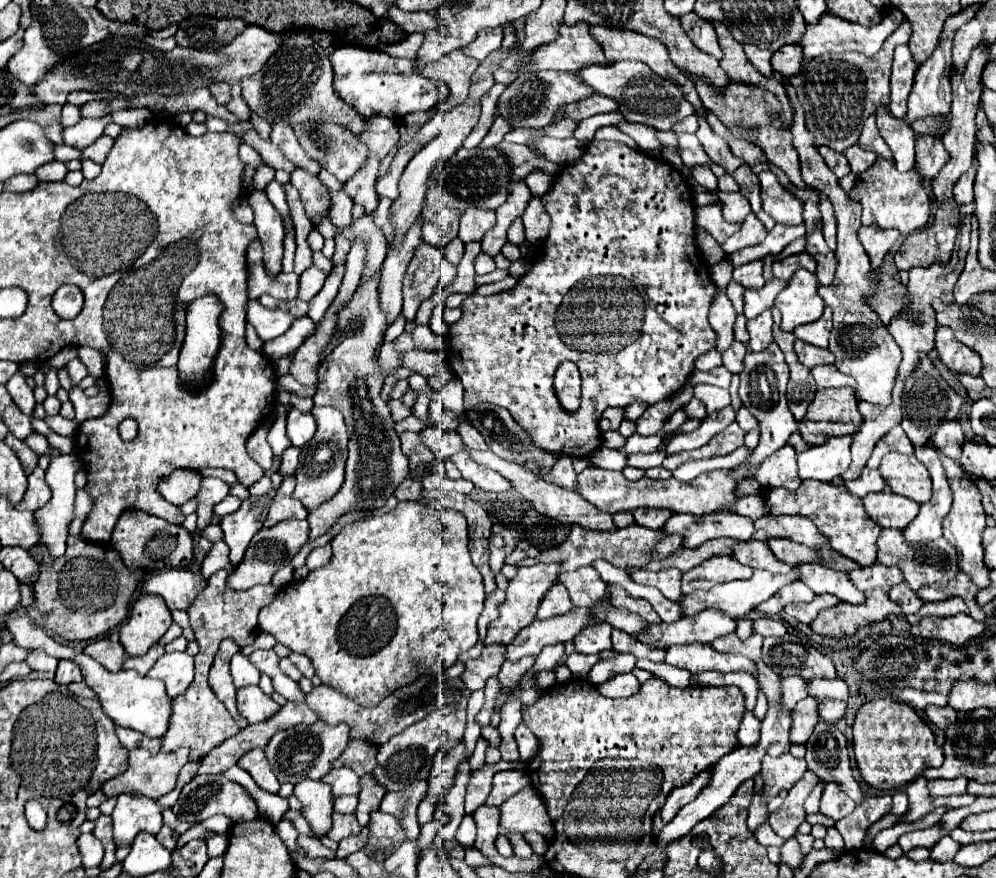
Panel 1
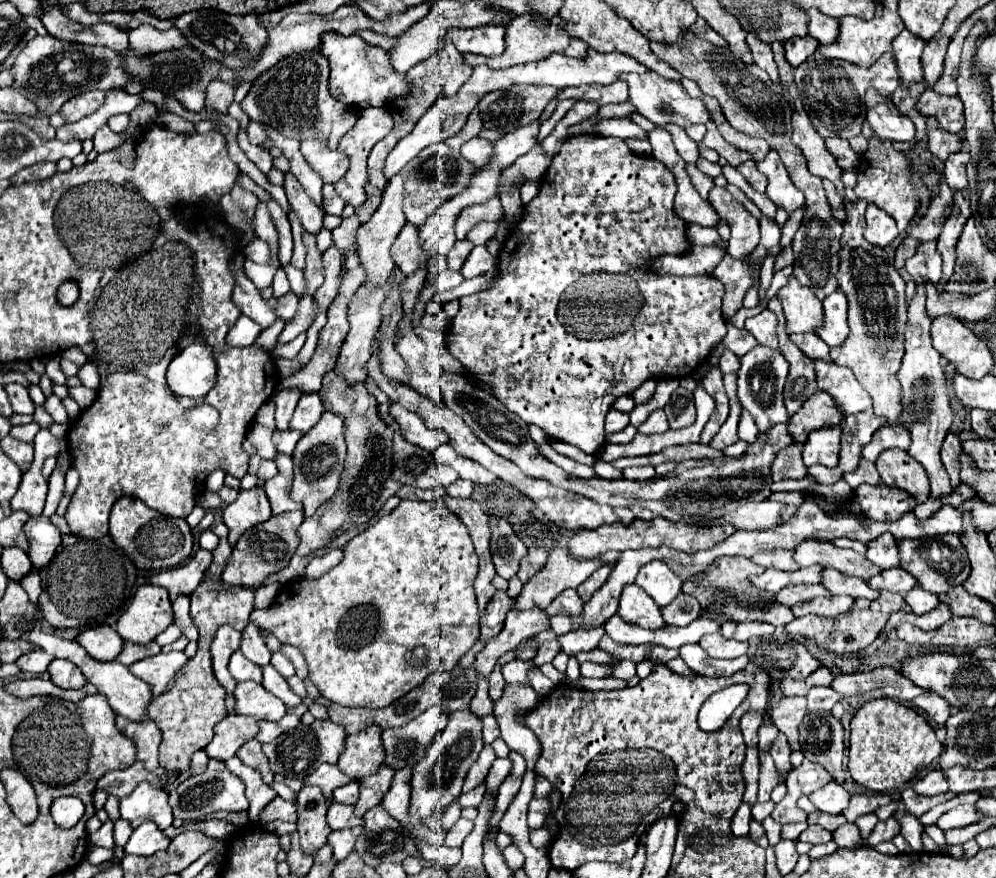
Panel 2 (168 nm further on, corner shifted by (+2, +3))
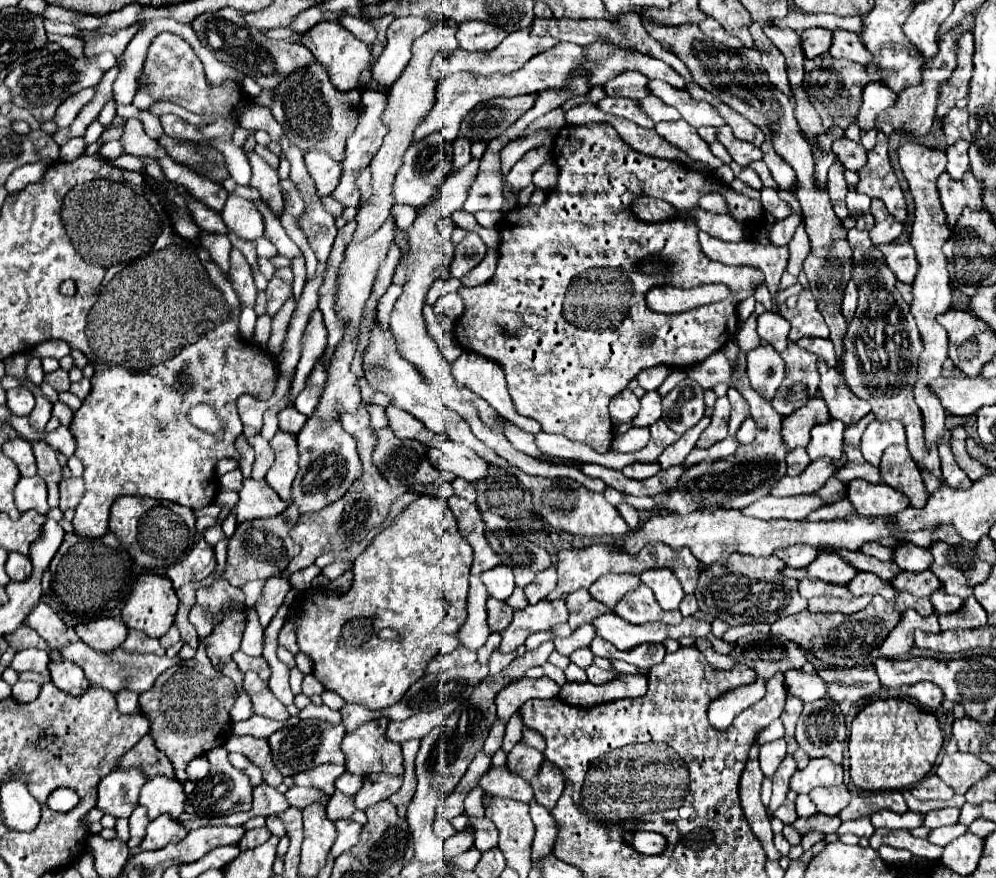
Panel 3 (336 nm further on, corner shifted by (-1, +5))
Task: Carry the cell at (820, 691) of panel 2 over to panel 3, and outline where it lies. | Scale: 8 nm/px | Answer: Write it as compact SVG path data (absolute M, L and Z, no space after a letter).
M789 670L785 674L787 692L801 698L803 702L815 702L827 698L827 684L817 674L805 674L801 670Z

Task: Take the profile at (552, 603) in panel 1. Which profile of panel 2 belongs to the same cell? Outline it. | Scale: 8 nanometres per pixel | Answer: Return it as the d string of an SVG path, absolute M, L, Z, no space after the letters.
M564 590L548 608L548 614L566 614L566 616L578 616L584 610L584 602L580 600L576 590Z

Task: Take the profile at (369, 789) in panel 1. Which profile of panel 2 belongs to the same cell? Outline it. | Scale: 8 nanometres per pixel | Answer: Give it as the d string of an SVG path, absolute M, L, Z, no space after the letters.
M382 766L376 774L372 776L364 776L360 780L360 798L354 804L354 814L358 818L362 818L366 814L366 810L378 806L384 798L384 794L388 792L390 784L394 778L394 770L390 766Z

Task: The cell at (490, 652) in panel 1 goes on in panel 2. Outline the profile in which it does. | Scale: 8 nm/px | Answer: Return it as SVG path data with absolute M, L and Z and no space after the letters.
M510 610L502 632L490 638L486 642L486 648L476 656L474 668L478 676L488 676L502 654L514 650L524 638L530 638L544 630L550 630L550 616L546 614L546 610Z

